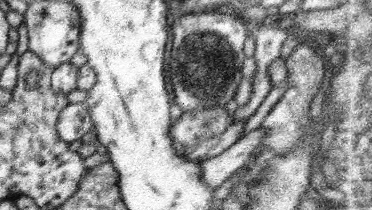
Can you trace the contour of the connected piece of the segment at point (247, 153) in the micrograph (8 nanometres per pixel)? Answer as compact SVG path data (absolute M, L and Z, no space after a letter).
M263 127L245 133L235 144L217 156L200 162L202 179L215 190L246 163L261 146L266 130Z

